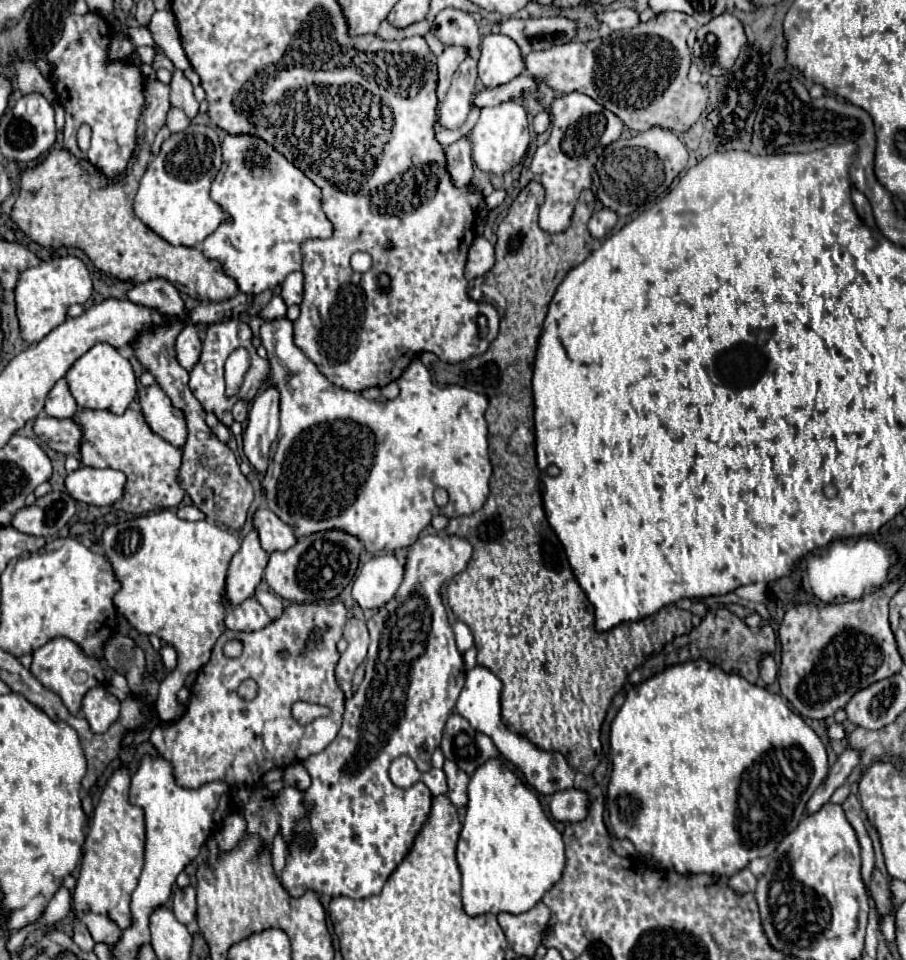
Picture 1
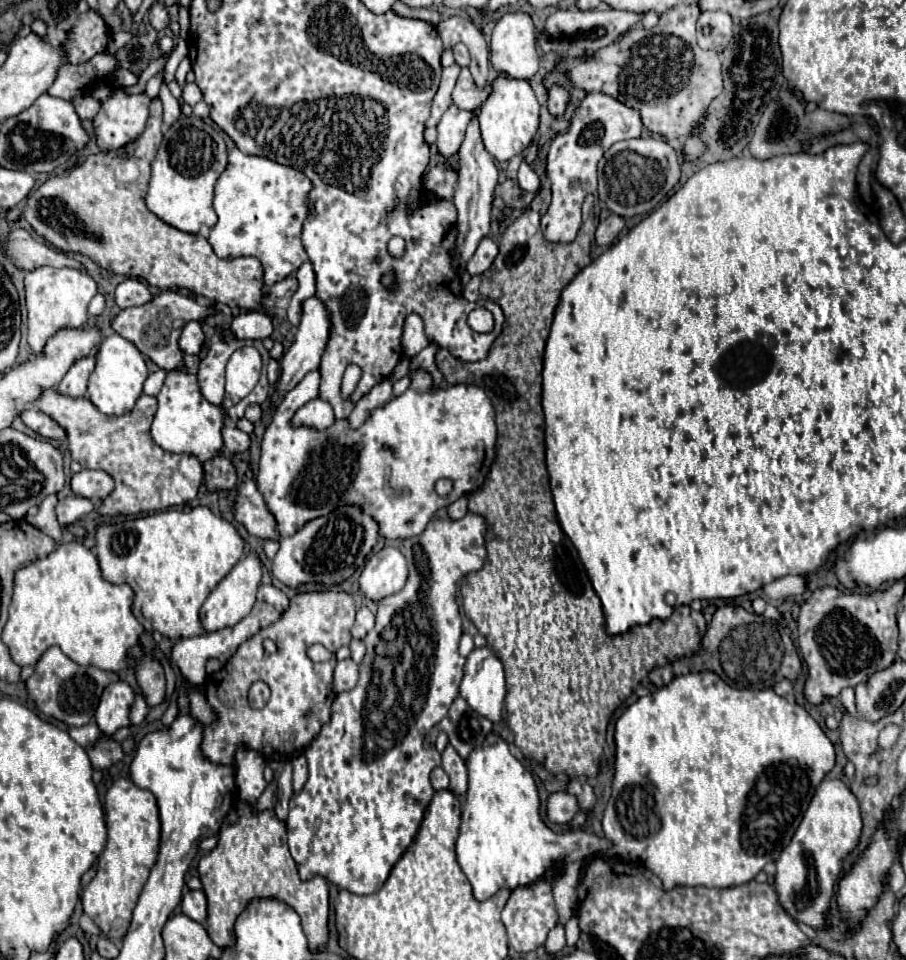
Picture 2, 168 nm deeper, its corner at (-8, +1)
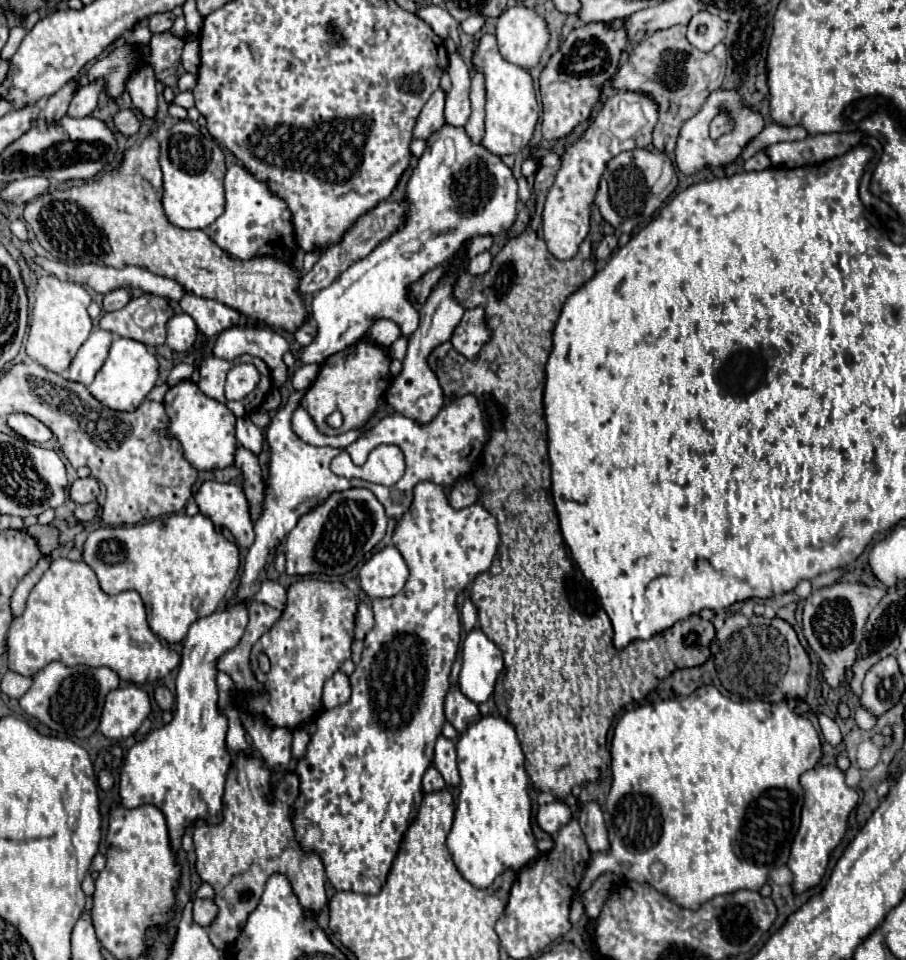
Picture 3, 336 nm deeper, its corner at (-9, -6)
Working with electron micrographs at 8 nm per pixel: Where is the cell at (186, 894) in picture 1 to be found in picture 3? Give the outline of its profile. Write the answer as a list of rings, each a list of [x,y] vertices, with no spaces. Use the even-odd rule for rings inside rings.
[[[194,898],[194,922],[202,928],[208,928],[212,918],[216,916],[216,904],[212,900]]]

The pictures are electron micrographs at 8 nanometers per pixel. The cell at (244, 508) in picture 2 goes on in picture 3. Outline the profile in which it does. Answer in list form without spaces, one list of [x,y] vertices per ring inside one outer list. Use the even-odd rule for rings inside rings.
[[[204,482],[194,496],[194,502],[216,526],[226,526],[240,546],[250,546],[254,542],[254,522],[242,486]]]

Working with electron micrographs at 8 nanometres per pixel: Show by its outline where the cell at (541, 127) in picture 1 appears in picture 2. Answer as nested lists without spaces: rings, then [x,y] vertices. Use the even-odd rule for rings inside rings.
[[[555,83],[547,93],[549,93],[549,99],[547,99],[549,113],[551,113],[553,117],[561,117],[561,115],[565,113],[565,109],[567,109],[569,101],[571,101],[571,93],[569,93],[565,87],[557,85],[557,83]]]

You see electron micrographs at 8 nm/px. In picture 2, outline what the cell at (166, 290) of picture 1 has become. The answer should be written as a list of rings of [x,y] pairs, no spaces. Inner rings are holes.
[[[125,279],[117,285],[115,289],[115,303],[121,307],[121,309],[127,309],[127,307],[137,307],[137,305],[143,305],[151,299],[151,291],[147,289],[147,285],[143,285],[141,281],[137,279]]]

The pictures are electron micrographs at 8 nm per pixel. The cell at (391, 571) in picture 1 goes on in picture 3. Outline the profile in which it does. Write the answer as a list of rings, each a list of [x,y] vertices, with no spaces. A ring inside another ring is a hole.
[[[396,546],[376,552],[360,570],[360,586],[370,600],[396,596],[408,580],[408,566]]]

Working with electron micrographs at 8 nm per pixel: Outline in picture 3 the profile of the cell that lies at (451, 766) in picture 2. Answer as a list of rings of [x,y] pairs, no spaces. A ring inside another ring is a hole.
[[[444,736],[438,738],[434,750],[434,766],[440,770],[448,786],[460,784],[460,774],[456,768],[456,744]]]

